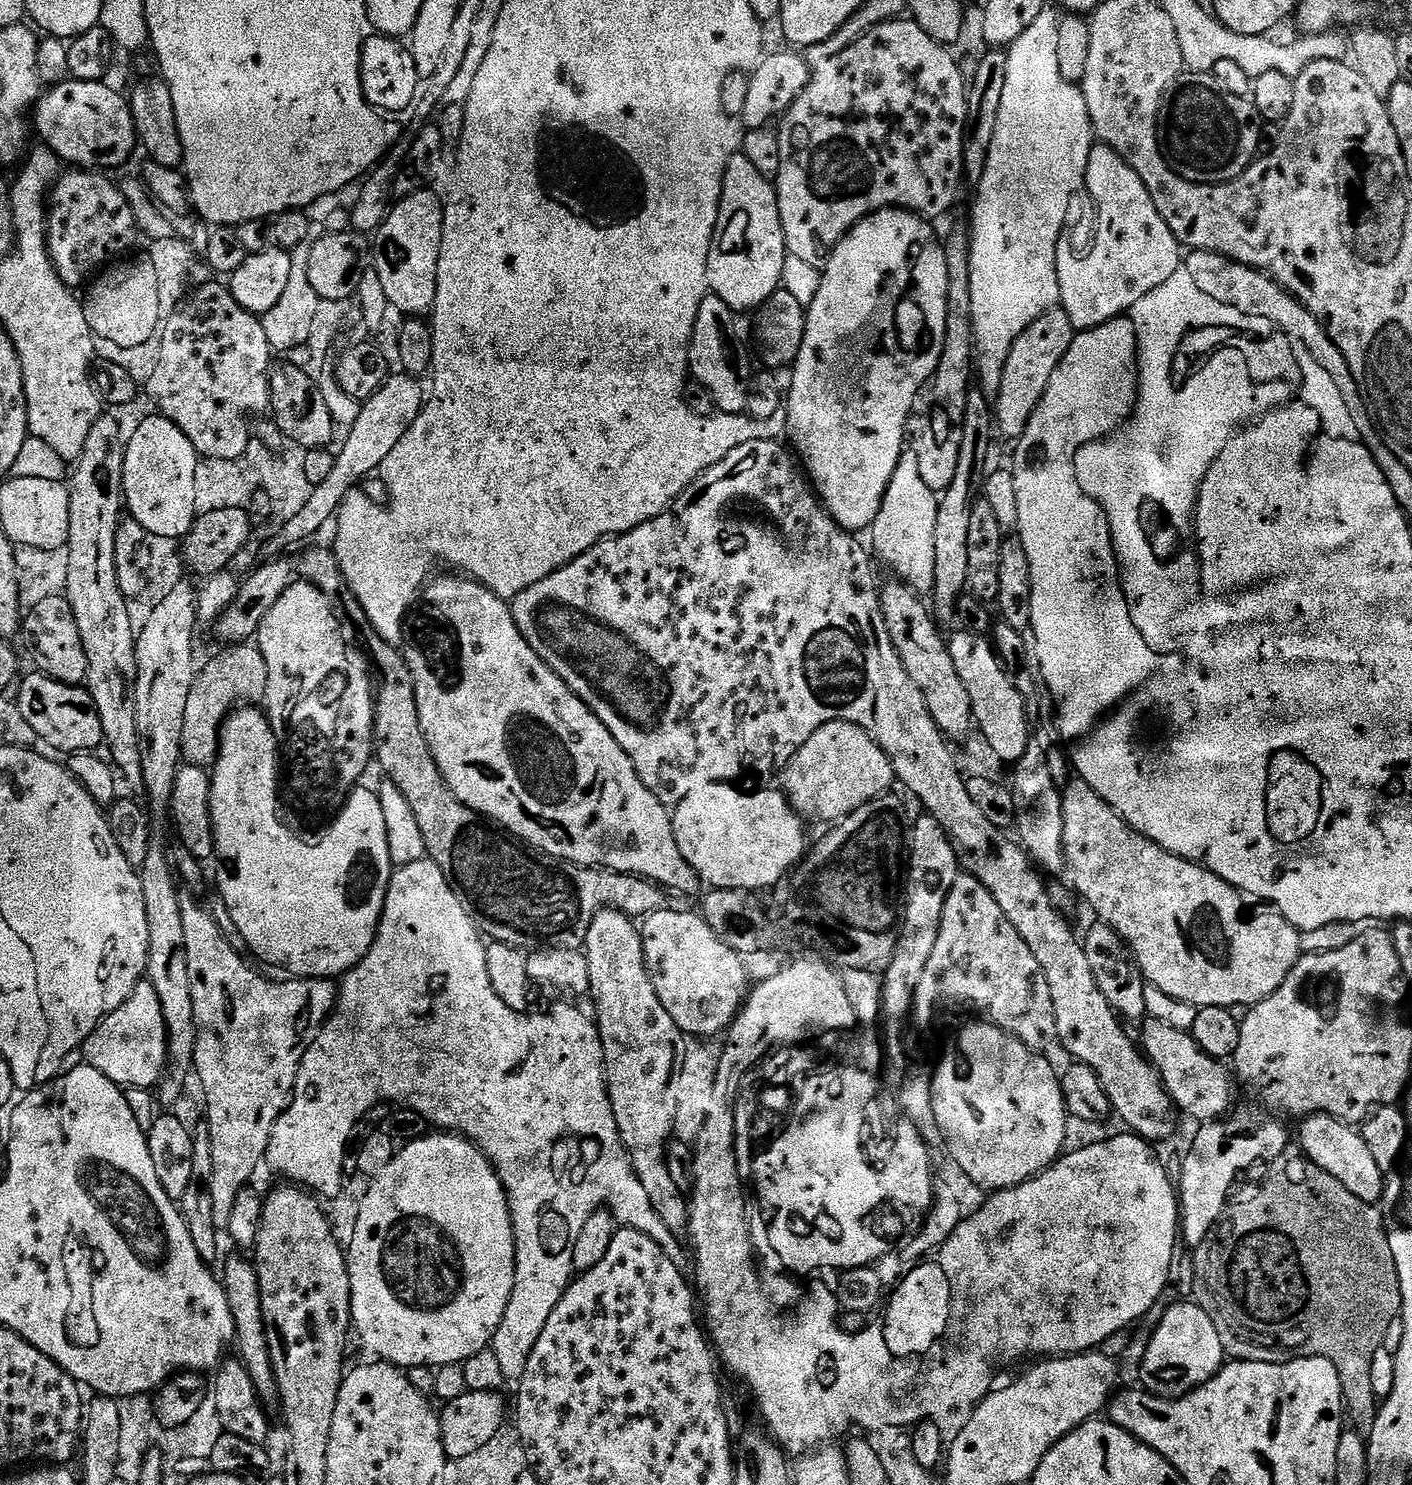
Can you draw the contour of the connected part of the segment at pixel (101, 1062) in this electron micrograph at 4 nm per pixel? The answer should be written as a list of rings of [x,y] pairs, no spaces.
[[[141,982],[125,1004],[118,1006],[85,1038],[82,1051],[84,1063],[106,1074],[110,1082],[121,1088],[155,1089],[168,1067],[168,1031],[158,990]]]

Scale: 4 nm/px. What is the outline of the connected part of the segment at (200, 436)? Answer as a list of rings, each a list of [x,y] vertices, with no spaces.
[[[204,284],[197,292],[189,291],[168,320],[163,321],[158,345],[158,367],[147,382],[146,391],[160,407],[157,408],[159,415],[177,424],[201,457],[209,460],[241,459],[250,439],[248,419],[259,412],[267,413],[272,406],[270,386],[274,353],[266,338],[263,319],[240,306],[231,287]]]

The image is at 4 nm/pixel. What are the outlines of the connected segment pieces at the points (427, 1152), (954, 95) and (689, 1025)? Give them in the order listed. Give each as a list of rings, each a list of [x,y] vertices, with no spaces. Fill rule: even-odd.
[[[429,1134],[420,1140],[407,1141],[382,1174],[368,1184],[368,1193],[360,1204],[360,1213],[357,1214],[356,1225],[352,1228],[352,1241],[346,1244],[352,1287],[352,1323],[355,1331],[360,1331],[365,1346],[370,1351],[377,1352],[381,1361],[405,1370],[414,1367],[437,1369],[443,1364],[463,1364],[465,1360],[474,1358],[474,1354],[485,1351],[492,1343],[506,1314],[506,1308],[510,1306],[510,1296],[514,1294],[516,1282],[516,1234],[508,1195],[499,1173],[488,1160],[487,1154],[473,1141],[460,1134],[436,1135],[440,1136]]]
[[[897,18],[875,24],[869,32],[862,34],[862,38],[858,38],[858,42],[846,46],[842,54],[834,54],[834,58],[811,69],[808,85],[783,114],[779,121],[781,124],[778,124],[780,170],[774,177],[774,187],[788,254],[797,255],[812,264],[823,261],[857,222],[884,208],[907,208],[925,218],[933,218],[932,216],[940,216],[955,206],[956,195],[960,192],[960,180],[965,179],[964,127],[968,113],[968,88],[966,76],[960,73],[955,58],[948,52],[951,51],[934,38],[930,38],[930,34],[926,34],[926,30],[922,30],[922,26],[918,26],[915,20]]]
[[[668,911],[653,912],[642,924],[644,956],[648,960],[648,971],[652,973],[658,998],[685,1037],[720,1036],[727,1033],[750,991],[748,968],[744,965],[745,957],[735,952],[727,941],[704,921],[703,915]]]

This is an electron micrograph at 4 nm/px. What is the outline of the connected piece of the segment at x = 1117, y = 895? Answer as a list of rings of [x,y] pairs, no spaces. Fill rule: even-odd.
[[[1079,778],[1069,779],[1068,783],[1063,785],[1062,795],[1062,842],[1064,843],[1064,863],[1066,865],[1067,875],[1072,875],[1071,887],[1097,912],[1099,919],[1118,933],[1128,944],[1128,949],[1134,954],[1138,966],[1142,970],[1145,981],[1151,987],[1162,990],[1162,994],[1170,994],[1170,998],[1178,998],[1182,1002],[1191,1004],[1193,1008],[1209,1008],[1218,1006],[1219,1008],[1239,1009],[1239,1004],[1251,1006],[1270,998],[1286,982],[1286,974],[1294,970],[1294,966],[1301,958],[1300,950],[1300,929],[1295,926],[1280,913],[1273,904],[1267,902],[1261,903],[1260,908],[1244,908],[1245,893],[1238,891],[1234,886],[1230,886],[1222,878],[1218,878],[1209,868],[1202,864],[1195,864],[1193,860],[1183,860],[1180,856],[1170,854],[1162,846],[1158,846],[1150,838],[1138,834],[1132,829],[1131,823],[1123,820],[1103,798],[1089,786],[1086,781]]]

